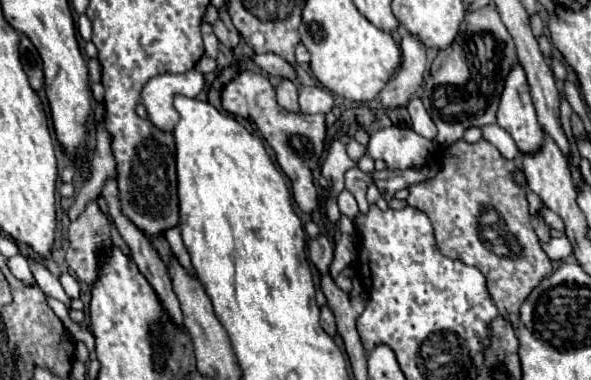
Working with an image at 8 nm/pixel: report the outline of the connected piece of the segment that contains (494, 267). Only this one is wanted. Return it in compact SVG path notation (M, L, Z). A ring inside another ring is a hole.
M485 138L473 144L457 140L441 152L439 172L431 180L407 188L407 204L429 216L439 252L479 268L499 316L511 324L517 324L519 308L531 290L553 272L553 262L543 252L541 240L529 222L527 190L515 180L515 170L517 162L503 158Z

